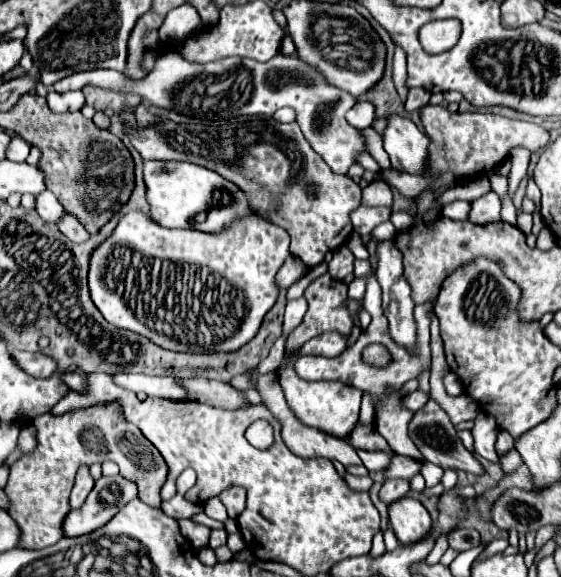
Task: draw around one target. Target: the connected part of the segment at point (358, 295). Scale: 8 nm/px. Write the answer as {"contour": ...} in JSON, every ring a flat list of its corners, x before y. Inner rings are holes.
{"contour":[[354,279,354,281,348,285,348,297,362,302,364,298,364,289,366,289,364,279]]}

